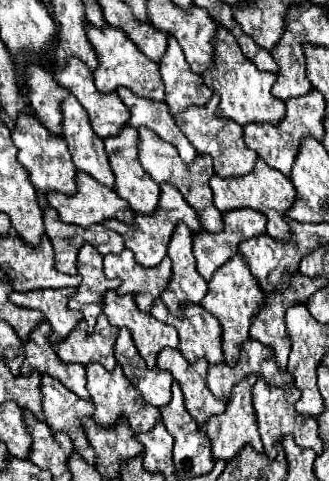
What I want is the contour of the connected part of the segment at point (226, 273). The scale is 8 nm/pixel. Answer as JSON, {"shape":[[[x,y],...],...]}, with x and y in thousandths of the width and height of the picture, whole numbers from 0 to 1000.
{"shape":[[[720,526],[714,534],[702,534],[684,551],[672,551],[647,576],[629,588],[629,609],[611,622],[611,638],[623,647],[635,647],[641,655],[660,659],[660,667],[672,672],[672,726],[684,738],[684,751],[696,759],[708,759],[720,751],[720,734],[726,734],[726,717],[739,709],[751,709],[757,701],[757,676],[763,676],[763,659],[769,651],[781,651],[781,642],[793,642],[793,626],[799,626],[805,609],[799,601],[781,593],[781,580],[769,576],[769,568],[757,563],[745,534],[733,526]]]}

